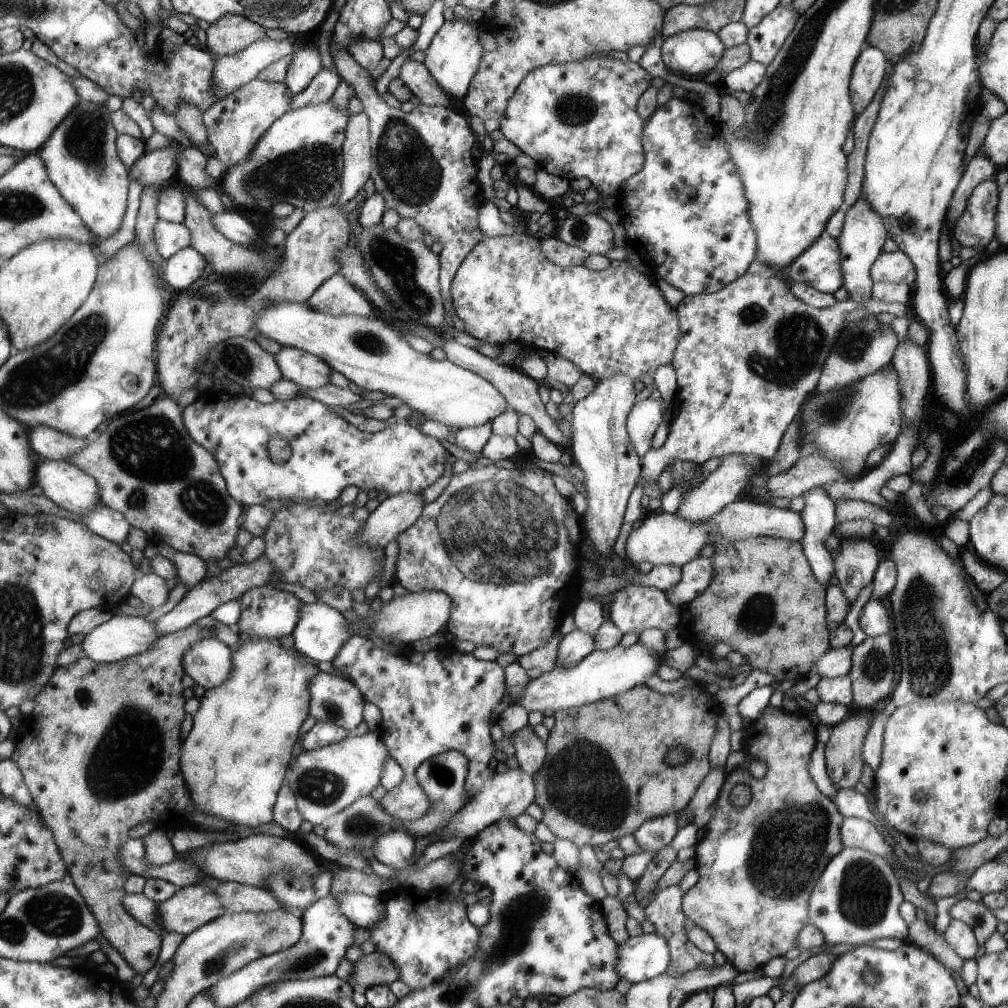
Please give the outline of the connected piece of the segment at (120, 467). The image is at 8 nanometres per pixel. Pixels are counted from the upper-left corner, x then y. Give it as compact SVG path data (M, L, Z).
M167 396L159 397L140 412L114 418L112 426L98 440L76 456L66 458L66 461L96 476L104 503L122 512L131 526L143 530L151 544L168 544L174 550L198 556L204 561L219 562L226 557L230 548L237 546L236 536L241 530L238 518L245 509L231 498L214 456L191 438L183 422L181 406Z

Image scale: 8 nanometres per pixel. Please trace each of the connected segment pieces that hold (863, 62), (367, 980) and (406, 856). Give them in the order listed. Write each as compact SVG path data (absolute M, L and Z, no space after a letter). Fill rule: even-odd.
M869 47L856 58L850 85L852 106L855 106L856 114L863 113L879 93L883 85L884 70L888 74L888 62L878 48Z
M372 952L361 956L354 966L354 974L346 980L359 991L365 991L372 986L389 986L398 979L398 966L380 952Z
M402 829L390 830L374 842L372 852L378 862L398 871L413 864L415 841L415 837Z

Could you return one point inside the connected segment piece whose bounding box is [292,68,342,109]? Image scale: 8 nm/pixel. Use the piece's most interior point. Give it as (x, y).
(322, 88)

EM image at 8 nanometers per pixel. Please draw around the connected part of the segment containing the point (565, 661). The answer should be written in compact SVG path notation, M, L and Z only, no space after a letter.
M578 628L570 632L560 643L556 665L573 668L576 664L580 664L590 652L595 650L594 639L594 634L588 634Z

